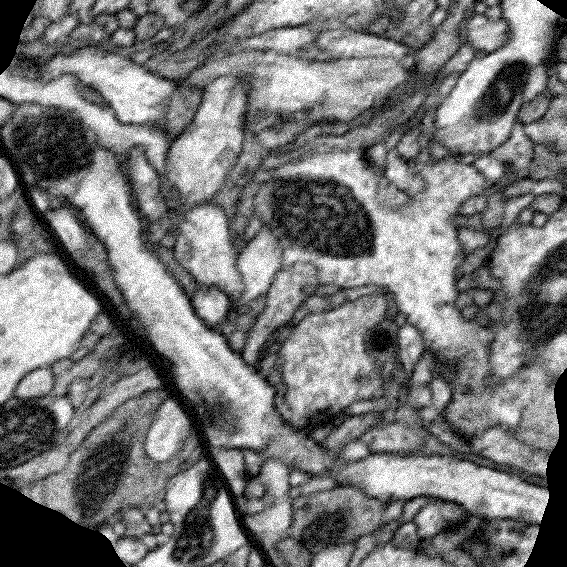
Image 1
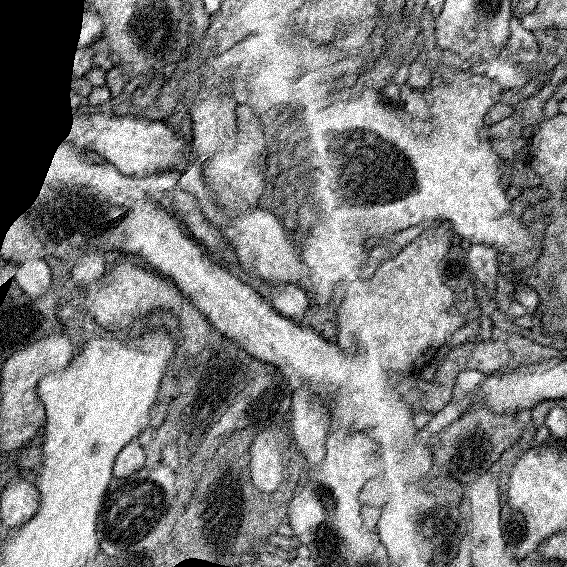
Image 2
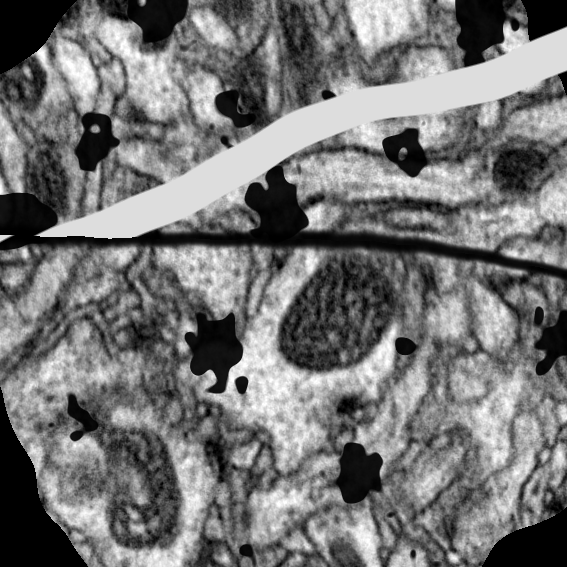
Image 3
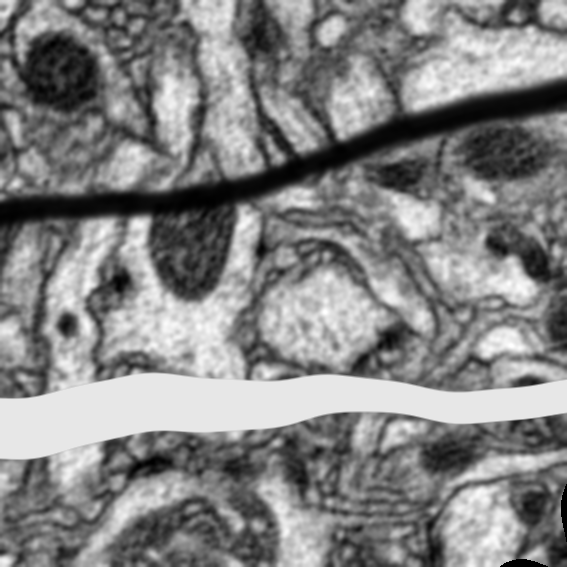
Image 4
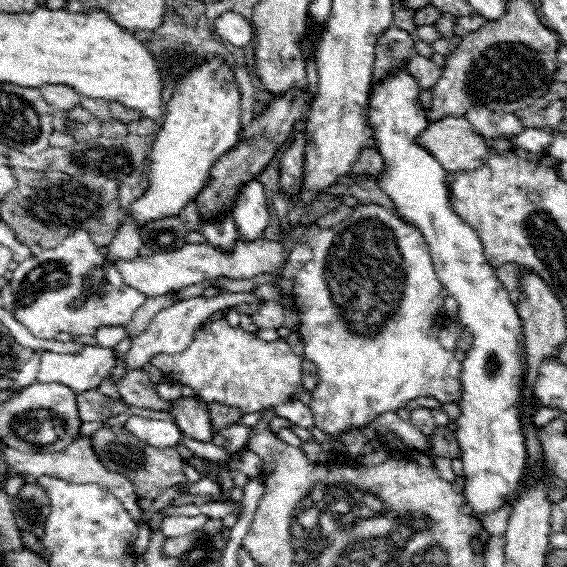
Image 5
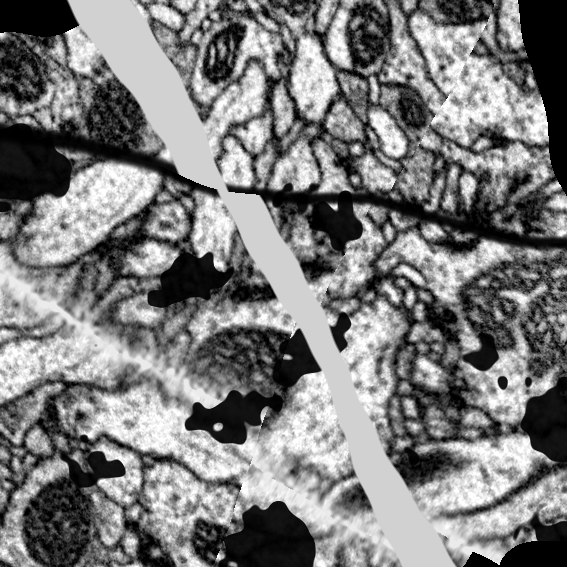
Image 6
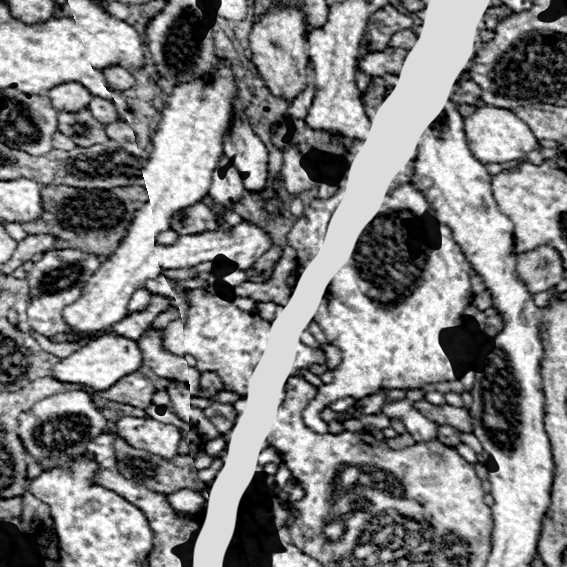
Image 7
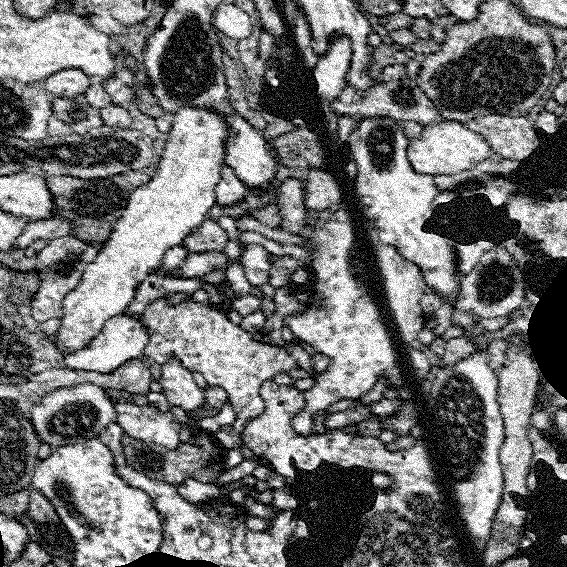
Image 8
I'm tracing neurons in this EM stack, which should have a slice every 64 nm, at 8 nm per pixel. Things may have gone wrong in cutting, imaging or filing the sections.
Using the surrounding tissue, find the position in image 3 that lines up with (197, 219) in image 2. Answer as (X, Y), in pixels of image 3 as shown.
(437, 223)

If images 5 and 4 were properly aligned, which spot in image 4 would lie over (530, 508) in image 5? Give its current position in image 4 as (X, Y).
(37, 528)

